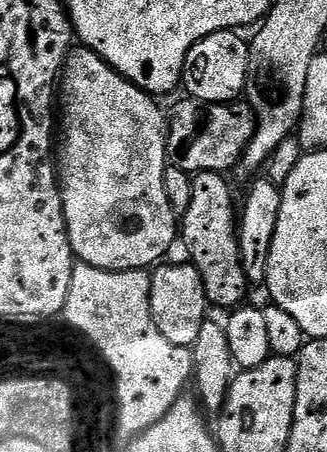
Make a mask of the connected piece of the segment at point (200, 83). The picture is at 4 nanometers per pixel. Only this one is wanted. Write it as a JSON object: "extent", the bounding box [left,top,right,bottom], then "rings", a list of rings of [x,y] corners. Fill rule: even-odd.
{"extent":[183,30,249,105],"rings":[[[226,30],[207,34],[187,54],[183,65],[183,88],[186,88],[188,95],[202,104],[227,104],[230,105],[242,99],[245,85],[249,82],[249,40],[241,37],[242,33],[237,30]]]}

